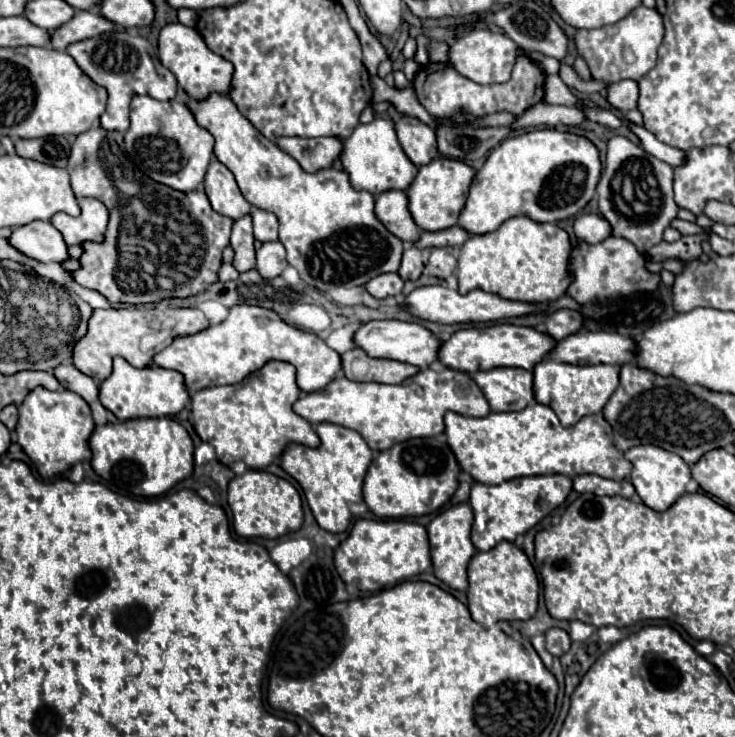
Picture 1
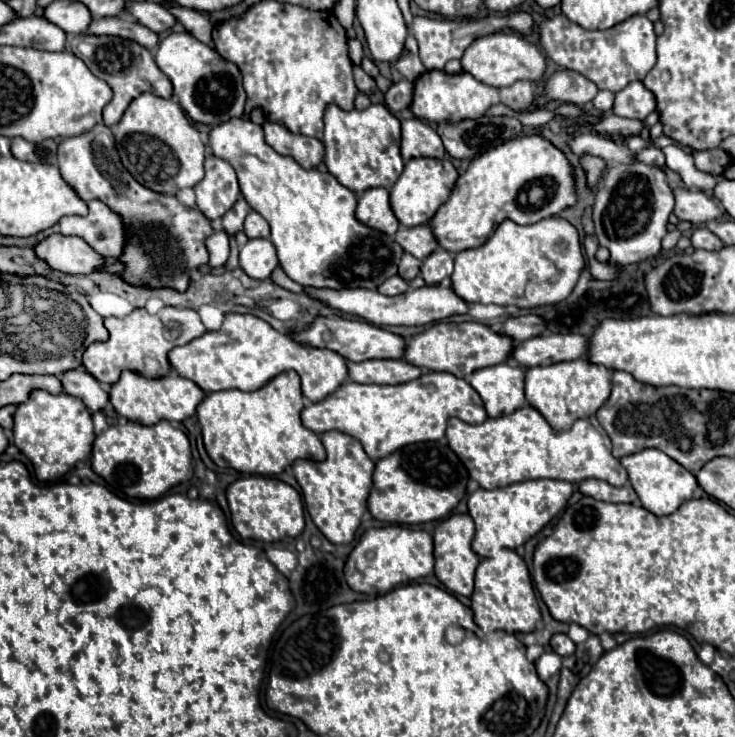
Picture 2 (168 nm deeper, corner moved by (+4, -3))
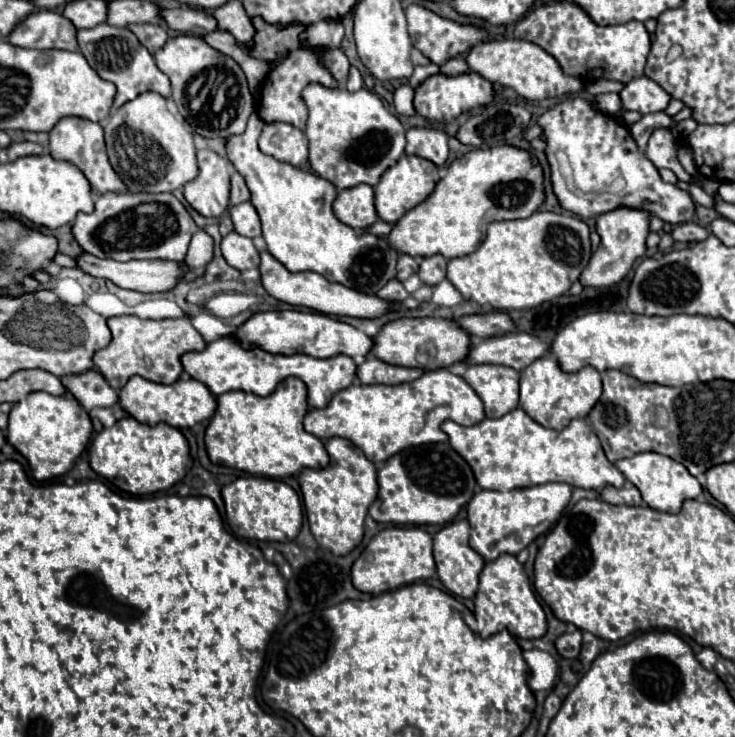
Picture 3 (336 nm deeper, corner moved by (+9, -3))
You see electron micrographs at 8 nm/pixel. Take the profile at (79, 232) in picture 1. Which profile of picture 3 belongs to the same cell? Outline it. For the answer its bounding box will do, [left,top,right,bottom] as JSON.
[72,193,198,261]

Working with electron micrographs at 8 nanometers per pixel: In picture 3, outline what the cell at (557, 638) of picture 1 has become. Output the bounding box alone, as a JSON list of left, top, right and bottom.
[556,633,582,659]

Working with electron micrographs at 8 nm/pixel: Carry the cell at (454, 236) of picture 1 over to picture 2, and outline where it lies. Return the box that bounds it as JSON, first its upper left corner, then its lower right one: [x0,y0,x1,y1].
[393,225,437,259]

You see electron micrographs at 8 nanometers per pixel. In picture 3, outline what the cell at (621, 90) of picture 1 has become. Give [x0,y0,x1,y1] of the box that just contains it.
[614,77,670,123]

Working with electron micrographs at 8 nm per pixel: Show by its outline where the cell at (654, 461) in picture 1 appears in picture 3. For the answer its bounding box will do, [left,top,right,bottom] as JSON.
[616,451,702,513]

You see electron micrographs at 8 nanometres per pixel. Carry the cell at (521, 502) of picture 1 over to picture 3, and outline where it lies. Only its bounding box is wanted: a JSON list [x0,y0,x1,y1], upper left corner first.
[468,483,572,561]

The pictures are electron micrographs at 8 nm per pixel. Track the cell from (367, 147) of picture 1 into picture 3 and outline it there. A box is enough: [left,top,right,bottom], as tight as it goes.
[302,83,404,189]

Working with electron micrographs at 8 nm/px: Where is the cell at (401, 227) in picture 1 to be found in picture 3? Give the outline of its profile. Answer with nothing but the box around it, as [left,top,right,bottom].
[334,185,378,229]

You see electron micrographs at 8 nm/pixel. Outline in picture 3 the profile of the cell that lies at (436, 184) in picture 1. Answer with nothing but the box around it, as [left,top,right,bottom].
[374,155,440,223]

